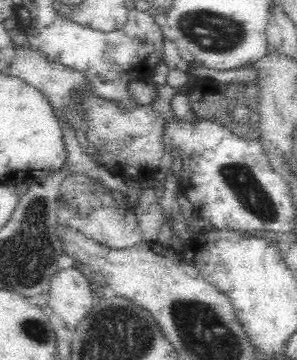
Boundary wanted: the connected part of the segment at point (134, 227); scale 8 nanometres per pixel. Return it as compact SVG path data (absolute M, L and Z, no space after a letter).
M118 192L118 201L122 203L122 210L100 208L87 217L74 217L70 210L62 207L57 222L71 224L84 231L86 236L115 249L132 248L146 242L139 220L132 214L133 208L126 206L122 192Z

